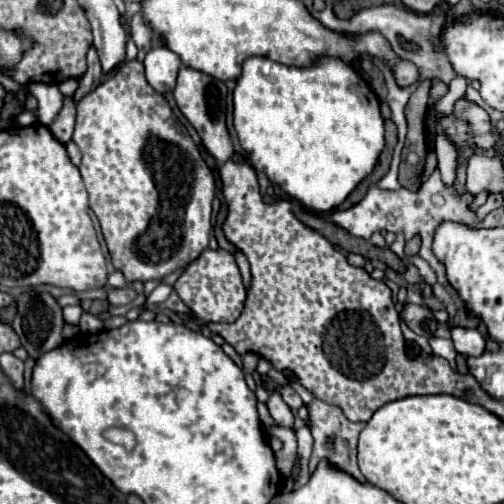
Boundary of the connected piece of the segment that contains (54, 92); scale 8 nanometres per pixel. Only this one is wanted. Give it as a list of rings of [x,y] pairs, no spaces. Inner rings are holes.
[[[30,83],[28,89],[38,99],[38,119],[40,119],[40,123],[50,125],[62,109],[64,95],[52,83]]]

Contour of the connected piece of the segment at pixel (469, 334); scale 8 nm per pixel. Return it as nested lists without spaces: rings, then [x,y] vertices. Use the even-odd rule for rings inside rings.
[[[450,327],[452,341],[458,353],[462,355],[472,355],[478,357],[484,353],[486,339],[478,329],[466,329],[466,327]]]

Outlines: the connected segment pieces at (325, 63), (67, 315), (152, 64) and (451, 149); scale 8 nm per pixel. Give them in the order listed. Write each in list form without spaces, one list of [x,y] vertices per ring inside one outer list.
[[[248,57],[242,65],[242,75],[240,75],[240,79],[236,83],[236,89],[234,89],[234,129],[238,133],[240,145],[246,151],[252,167],[256,171],[266,173],[266,177],[272,183],[280,185],[282,191],[286,191],[292,199],[300,201],[306,209],[316,211],[316,213],[328,213],[328,211],[336,209],[354,191],[354,187],[374,169],[374,165],[378,161],[378,155],[384,149],[384,119],[380,115],[380,109],[378,109],[378,97],[354,73],[352,67],[348,67],[346,63],[342,63],[340,59],[334,59],[334,57],[318,59],[312,67],[288,67],[288,65],[282,65],[282,63],[274,63],[268,57]]]
[[[79,304],[66,306],[64,309],[64,319],[68,321],[68,325],[78,325],[82,315],[82,307]]]
[[[164,45],[152,47],[144,57],[146,79],[158,93],[168,93],[174,89],[180,67],[182,67],[182,59]]]
[[[442,129],[436,131],[436,157],[438,157],[438,169],[440,169],[444,185],[454,183],[454,179],[456,179],[456,147],[448,141],[448,137]]]

